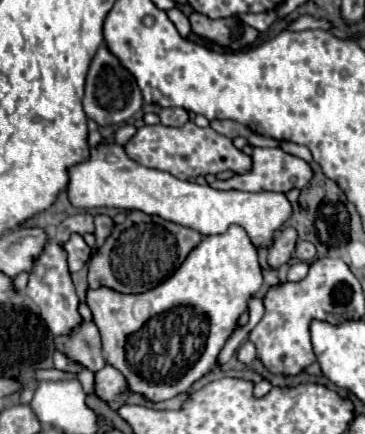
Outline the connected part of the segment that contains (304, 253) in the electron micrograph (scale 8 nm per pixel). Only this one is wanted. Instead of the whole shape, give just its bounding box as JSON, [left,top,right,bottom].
[294,241,316,263]

